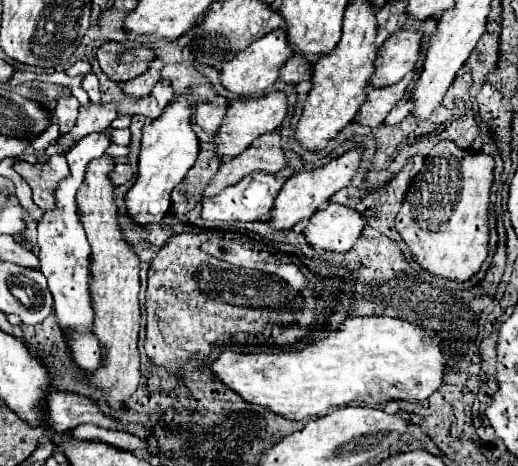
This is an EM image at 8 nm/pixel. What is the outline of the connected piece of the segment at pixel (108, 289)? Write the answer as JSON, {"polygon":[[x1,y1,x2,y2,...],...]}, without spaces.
{"polygon":[[102,155,88,163,84,183,76,193,78,211,82,213,82,227,92,247,92,281,90,297,94,307,94,335,100,339,104,361,102,367,88,375,90,383,108,393,108,403,120,407,140,385,140,353,138,353,138,331,140,331,140,259,132,245,124,239,118,223,118,205,114,197,114,185,110,173,114,169,114,157]]}

